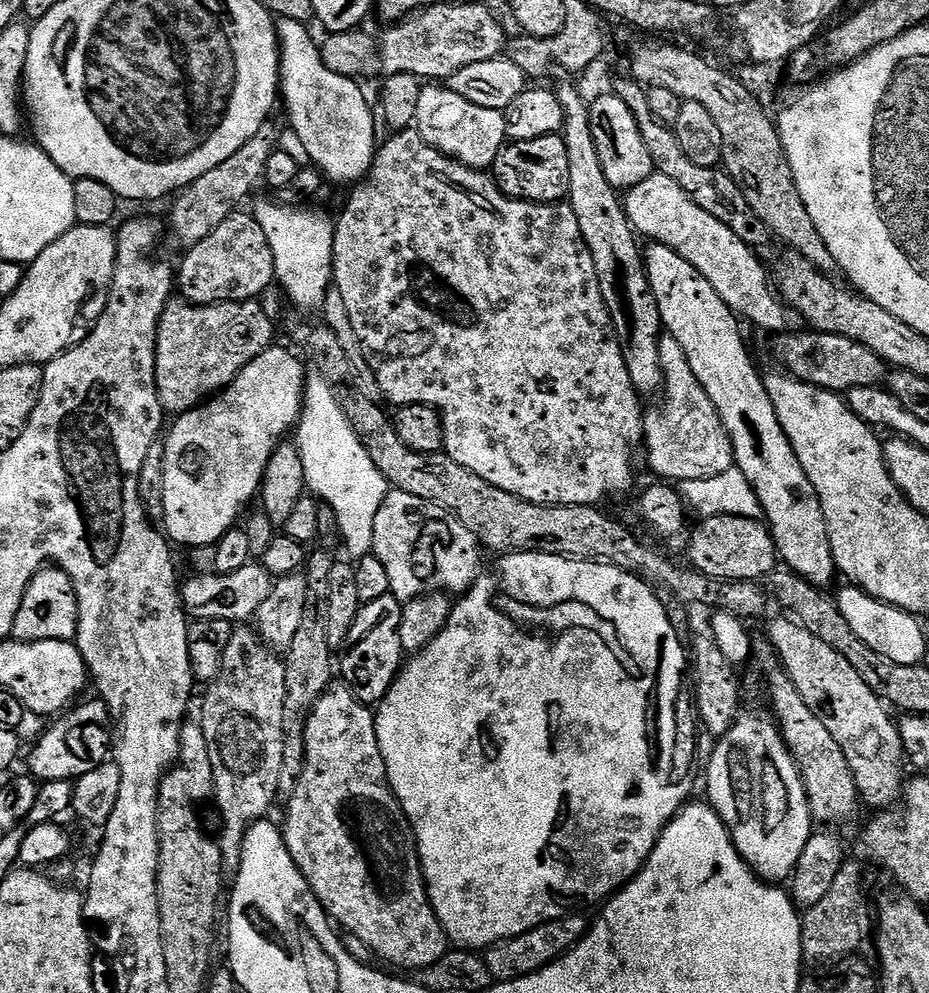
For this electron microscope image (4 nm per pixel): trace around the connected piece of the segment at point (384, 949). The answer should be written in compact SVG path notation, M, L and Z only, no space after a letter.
M336 687L324 693L308 719L304 735L304 769L294 794L286 802L288 817L282 823L284 841L324 911L341 929L345 928L343 931L347 935L357 936L369 953L376 955L377 952L396 968L423 970L450 951L450 941L428 901L416 835L388 787L386 762L382 762L382 750L378 746L373 709L358 702L347 688Z

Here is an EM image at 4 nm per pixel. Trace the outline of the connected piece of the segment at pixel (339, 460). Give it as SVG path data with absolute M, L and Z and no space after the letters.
M320 371L307 373L304 407L300 409L300 423L294 429L294 443L302 458L307 491L332 508L338 518L343 551L348 551L353 561L369 555L374 538L374 518L378 518L378 510L389 494L390 485L382 470L374 466L370 454L366 454L366 446L362 446L350 422L346 422L346 414L342 414L342 406L338 406L330 382L326 382Z

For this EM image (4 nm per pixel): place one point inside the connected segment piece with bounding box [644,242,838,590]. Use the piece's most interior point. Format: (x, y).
(690, 310)

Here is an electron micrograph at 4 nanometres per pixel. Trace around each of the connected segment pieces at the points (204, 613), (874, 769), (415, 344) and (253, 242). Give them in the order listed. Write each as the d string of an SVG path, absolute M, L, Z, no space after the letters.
M250 562L242 566L242 570L234 570L234 574L193 575L191 579L183 581L182 584L182 603L185 613L192 620L222 618L229 620L234 626L251 621L255 617L262 602L270 598L270 590L274 583L274 577L260 562Z
M780 614L769 626L768 636L780 658L781 668L790 682L794 682L798 694L802 694L802 702L814 710L818 722L822 722L822 726L830 730L834 742L842 746L842 754L846 754L846 762L850 762L861 801L876 808L872 810L891 809L901 799L904 790L906 761L900 729L897 721L888 717L889 709L884 701L862 682L861 675L838 651L826 646L822 638L810 634L810 630L797 624L795 619Z
M415 127L405 128L403 132L389 135L389 140L379 145L376 156L364 179L351 189L348 201L340 212L340 217L334 220L334 246L332 247L332 279L335 288L342 294L342 302L346 302L346 310L350 314L350 326L354 326L354 334L358 334L360 348L364 352L368 365L372 368L372 375L376 377L376 384L380 387L383 399L393 400L393 405L401 404L431 404L442 414L444 421L444 452L458 466L466 466L478 478L486 478L490 486L498 486L498 490L506 490L506 494L514 494L526 502L535 504L591 504L603 505L607 496L620 496L628 492L636 484L636 472L632 469L632 455L636 447L641 447L644 440L644 412L640 403L641 397L636 391L634 382L630 382L630 370L626 370L626 358L622 354L622 346L616 337L610 314L606 310L606 302L602 298L602 290L598 286L598 270L594 270L594 258L590 258L590 250L586 246L586 238L582 238L582 226L578 226L578 218L574 210L566 202L559 204L531 204L529 200L512 200L496 184L495 179L487 171L478 168L467 168L466 165L452 160L446 154L430 146L422 138L422 134Z
M238 210L230 218L226 218L226 222L222 222L222 226L218 226L218 230L214 230L210 234L206 234L206 238L202 238L202 242L198 242L193 248L187 249L183 253L184 261L180 264L180 272L178 268L178 292L183 299L190 304L221 304L222 302L234 302L235 300L254 300L263 297L263 292L267 290L276 280L276 267L274 266L274 254L270 250L270 242L266 242L266 234L262 230L262 226L258 226L255 215L244 213L244 210Z

